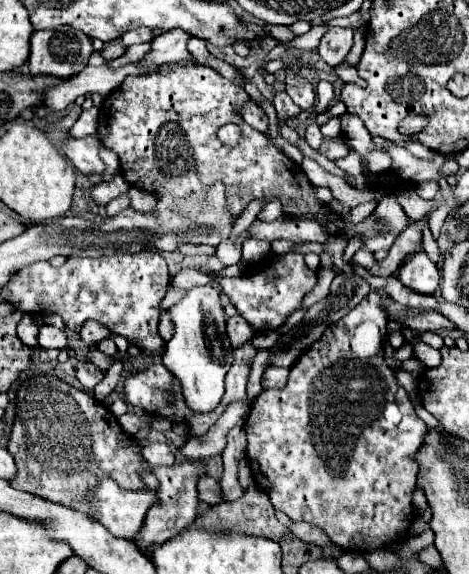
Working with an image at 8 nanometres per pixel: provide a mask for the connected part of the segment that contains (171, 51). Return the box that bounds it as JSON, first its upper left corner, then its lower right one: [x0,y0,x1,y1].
[146,30,190,62]

